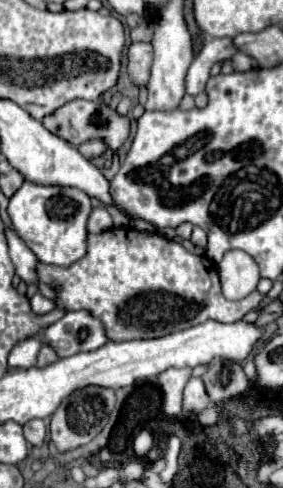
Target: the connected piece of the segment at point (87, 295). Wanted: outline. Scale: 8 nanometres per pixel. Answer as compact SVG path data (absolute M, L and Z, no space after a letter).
M111 228L101 234L89 234L87 238L87 254L71 264L69 268L59 266L37 266L39 282L45 282L57 290L57 308L67 310L91 310L107 328L109 340L133 340L133 338L159 338L177 330L185 330L189 326L201 324L205 320L219 322L237 322L249 310L253 310L263 298L259 292L251 292L245 300L231 302L221 294L217 266L207 256L197 256L187 252L181 244L167 240L159 234L143 234L127 228Z

